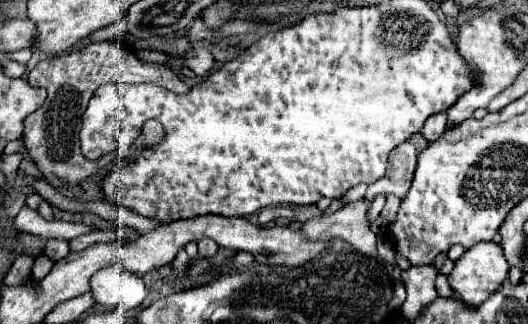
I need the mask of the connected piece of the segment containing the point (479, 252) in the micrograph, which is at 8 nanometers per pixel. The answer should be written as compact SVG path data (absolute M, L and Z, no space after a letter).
M494 241L490 243L480 243L480 245L474 245L472 249L468 249L456 263L454 263L454 269L450 271L448 275L448 281L450 281L450 287L454 291L454 297L464 301L464 305L472 305L472 307L478 307L482 305L494 291L500 289L500 285L506 281L508 277L508 261L504 259L504 253L502 253L502 247L496 245Z

